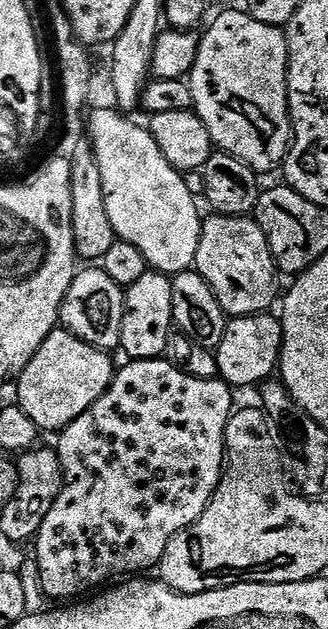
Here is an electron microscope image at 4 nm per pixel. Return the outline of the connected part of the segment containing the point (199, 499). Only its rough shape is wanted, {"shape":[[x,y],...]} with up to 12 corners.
{"shape":[[131,360],[58,433],[55,602],[146,573],[223,479],[233,389]]}

